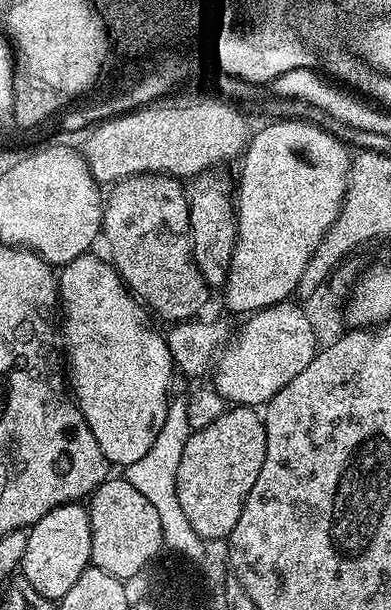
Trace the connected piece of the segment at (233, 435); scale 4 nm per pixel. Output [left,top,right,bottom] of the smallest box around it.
[176,405,266,540]

